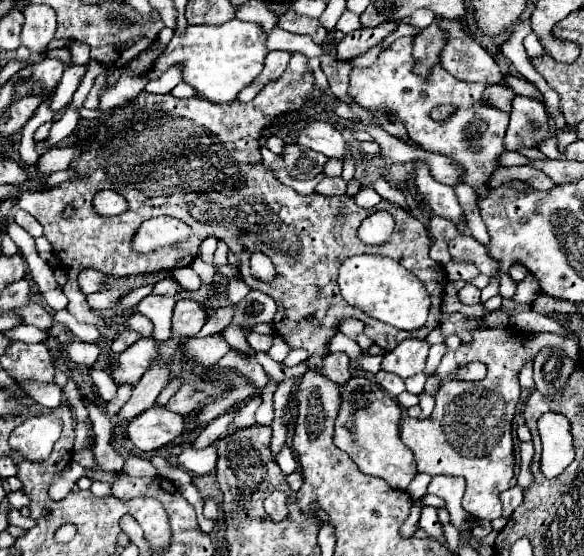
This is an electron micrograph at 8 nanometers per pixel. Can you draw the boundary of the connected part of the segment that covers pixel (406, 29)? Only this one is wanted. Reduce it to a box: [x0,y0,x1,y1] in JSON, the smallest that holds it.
[383,22,417,50]

